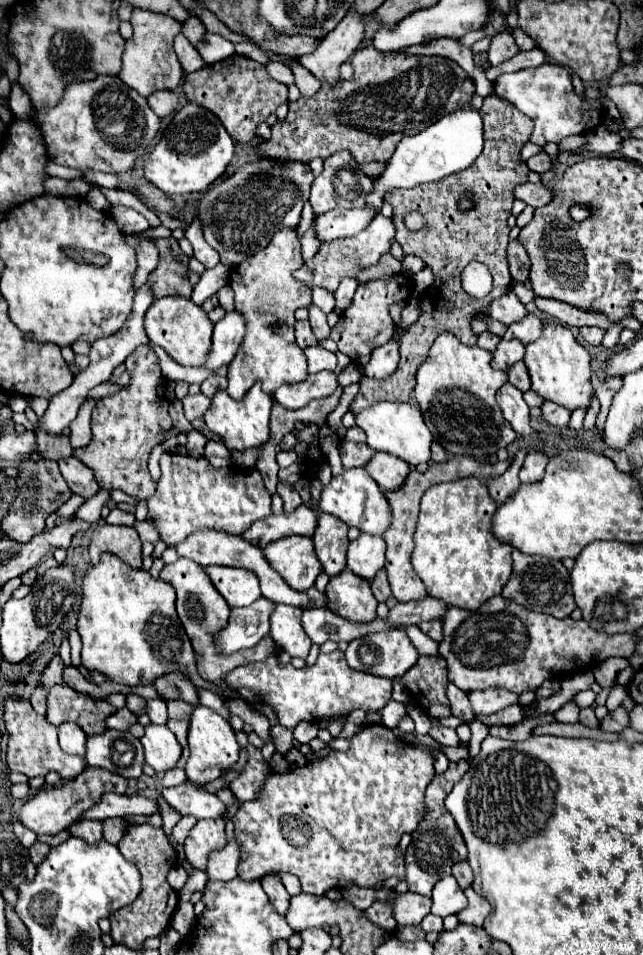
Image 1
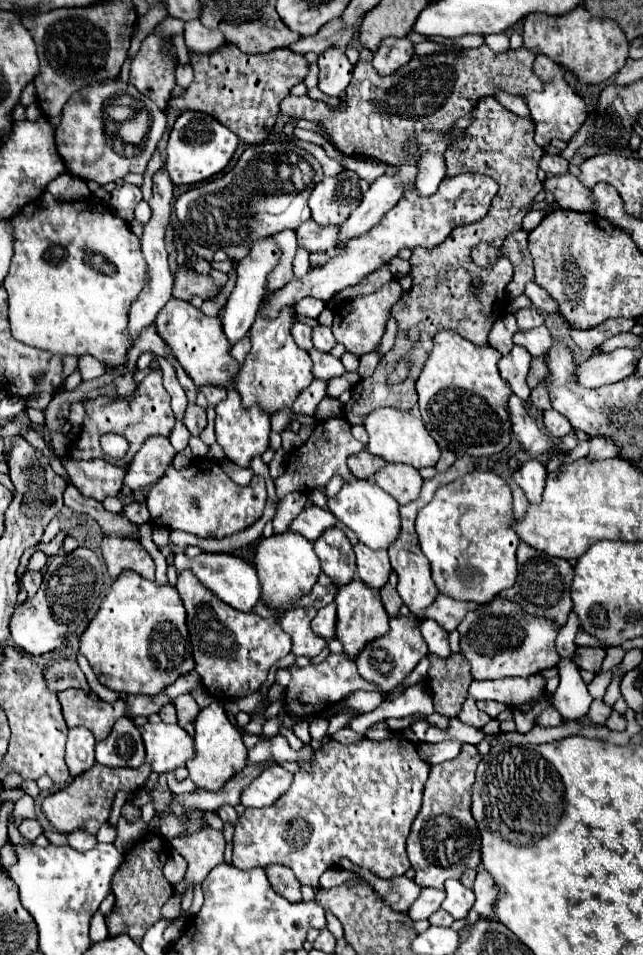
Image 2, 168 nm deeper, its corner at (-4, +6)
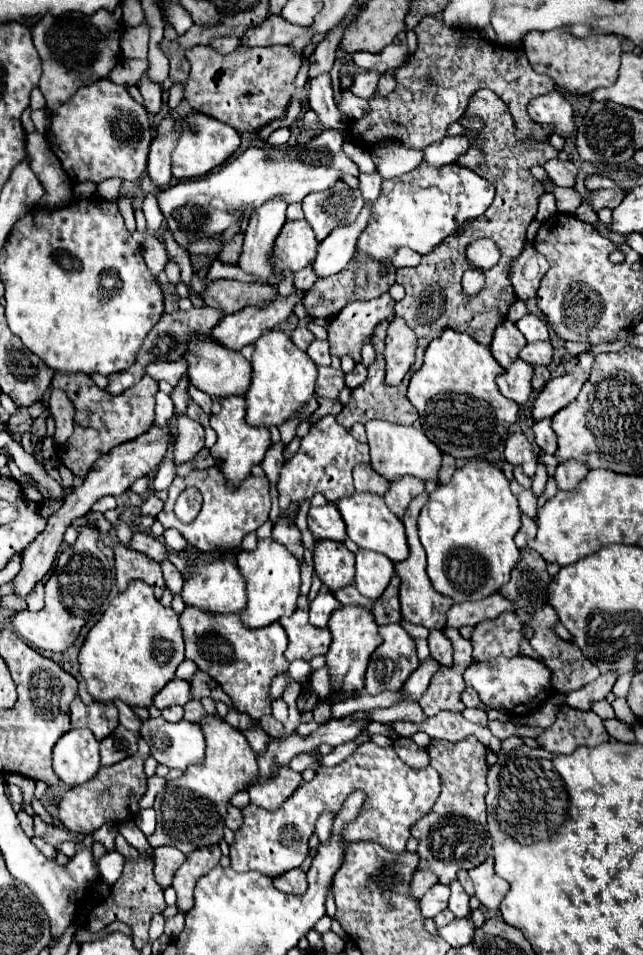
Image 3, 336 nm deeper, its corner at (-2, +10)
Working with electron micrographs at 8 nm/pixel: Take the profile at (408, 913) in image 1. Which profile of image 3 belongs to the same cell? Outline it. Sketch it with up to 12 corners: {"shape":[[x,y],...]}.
{"shape":[[432,886],[418,902],[424,918],[448,906],[450,888]]}

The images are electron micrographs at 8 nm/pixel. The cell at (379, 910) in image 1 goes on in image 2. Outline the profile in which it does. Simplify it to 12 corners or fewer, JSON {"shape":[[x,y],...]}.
{"shape":[[356,865],[360,874],[386,904],[406,912],[422,888],[406,876],[382,880]]}

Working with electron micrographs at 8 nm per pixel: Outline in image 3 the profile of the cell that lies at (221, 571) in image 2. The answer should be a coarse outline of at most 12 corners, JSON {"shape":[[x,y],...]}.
{"shape":[[228,558],[190,560],[182,598],[242,612],[246,580]]}

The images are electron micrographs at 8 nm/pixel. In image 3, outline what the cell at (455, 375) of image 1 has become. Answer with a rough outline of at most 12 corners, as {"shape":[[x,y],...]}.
{"shape":[[444,330],[412,374],[424,434],[454,458],[500,444],[518,404],[490,348]]}

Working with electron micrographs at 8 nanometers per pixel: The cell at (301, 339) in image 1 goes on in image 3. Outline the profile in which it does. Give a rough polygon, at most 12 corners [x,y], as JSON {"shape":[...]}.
{"shape":[[304,326],[292,332],[292,342],[300,350],[306,350],[312,340],[312,334]]}

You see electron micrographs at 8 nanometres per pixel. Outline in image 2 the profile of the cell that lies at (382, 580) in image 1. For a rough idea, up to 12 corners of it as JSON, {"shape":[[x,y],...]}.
{"shape":[[392,572],[380,590],[384,610],[396,618],[402,598],[396,592],[398,576]]}

